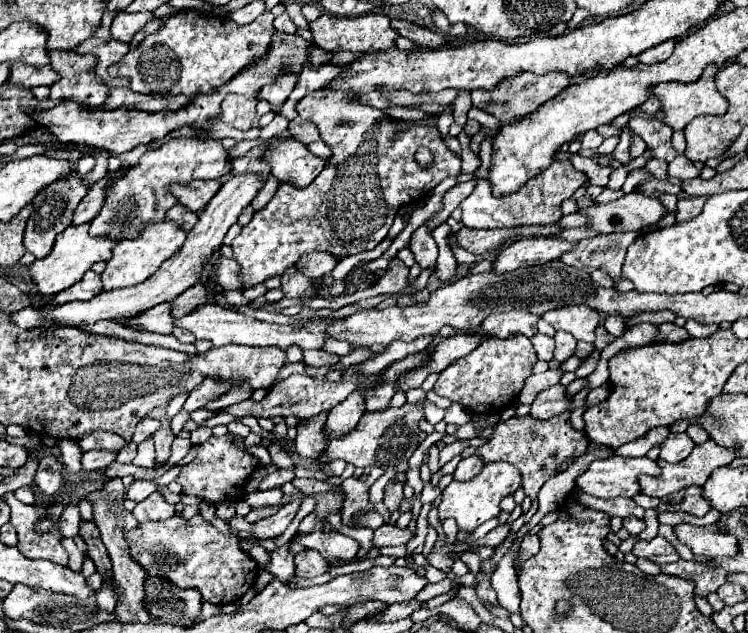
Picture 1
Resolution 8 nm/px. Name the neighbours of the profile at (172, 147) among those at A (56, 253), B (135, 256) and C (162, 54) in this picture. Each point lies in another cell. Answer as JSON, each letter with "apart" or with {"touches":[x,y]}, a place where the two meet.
{"A":{"touches":[99,236]},"B":{"touches":[141,232]},"C":"apart"}

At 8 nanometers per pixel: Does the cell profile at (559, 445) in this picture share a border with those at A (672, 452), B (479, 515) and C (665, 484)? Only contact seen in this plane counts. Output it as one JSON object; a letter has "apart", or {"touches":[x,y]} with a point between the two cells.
{"A":"apart","B":{"touches":[510,464]},"C":"apart"}

